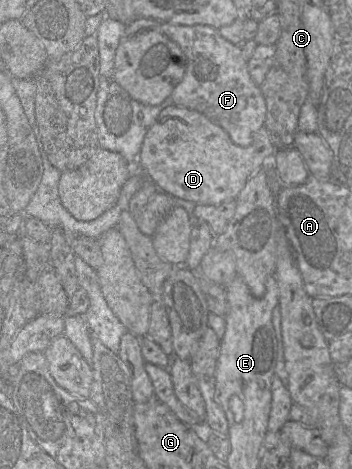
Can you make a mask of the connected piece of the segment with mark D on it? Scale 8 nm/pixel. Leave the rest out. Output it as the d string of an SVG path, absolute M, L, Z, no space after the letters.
M180 106L165 107L155 123L148 129L133 171L139 171L143 177L152 181L160 191L174 198L199 205L219 205L234 201L246 181L262 169L263 163L271 157L277 148L266 129L260 129L254 135L249 146L236 145L229 134L203 114Z

